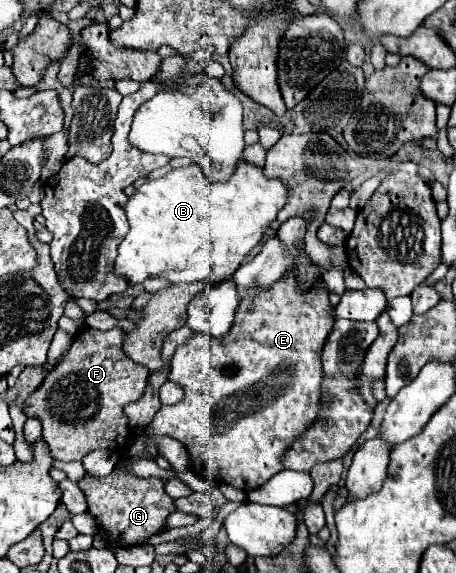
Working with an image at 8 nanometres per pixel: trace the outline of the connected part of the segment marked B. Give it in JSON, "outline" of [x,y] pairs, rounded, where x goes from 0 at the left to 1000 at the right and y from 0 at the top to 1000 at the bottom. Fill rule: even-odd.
{"outline":[[[524,279],[511,307],[493,318],[476,318],[476,321],[463,321],[454,314],[454,307],[445,307],[445,297],[436,293],[436,286],[419,286],[419,290],[406,290],[406,293],[379,293],[371,304],[362,304],[357,311],[349,314],[331,314],[331,318],[318,318],[314,325],[300,328],[300,335],[279,349],[274,356],[274,366],[279,366],[279,384],[283,384],[283,408],[274,412],[274,419],[261,426],[261,447],[252,454],[252,471],[257,478],[274,482],[287,496],[309,496],[318,485],[336,485],[336,482],[349,482],[349,485],[366,485],[371,492],[432,492],[432,489],[450,489],[450,492],[489,492],[498,485],[507,485],[515,478],[515,471],[529,464],[533,450],[572,422],[577,408],[590,401],[590,391],[607,380],[607,370],[629,356],[629,349],[638,346],[638,328],[629,328],[629,321],[621,321],[621,314],[603,314],[603,311],[586,311],[577,307],[577,293],[559,290],[559,286],[546,286],[537,279]]]}

